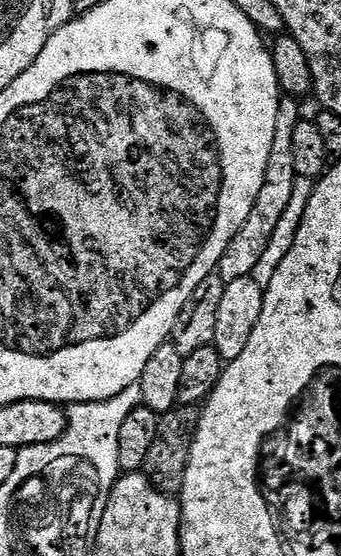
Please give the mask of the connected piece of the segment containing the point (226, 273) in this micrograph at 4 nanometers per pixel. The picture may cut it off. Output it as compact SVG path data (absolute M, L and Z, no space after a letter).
M283 98L277 110L277 134L273 134L273 150L269 154L269 166L265 166L265 182L261 186L261 194L257 194L257 202L253 202L253 210L249 210L249 218L245 218L245 226L237 230L233 242L225 246L225 254L221 254L217 275L223 281L236 280L246 276L254 276L257 261L269 246L269 238L273 238L273 230L281 214L285 214L289 206L289 197L293 195L295 167L293 166L293 130L299 124L300 101L295 98Z

